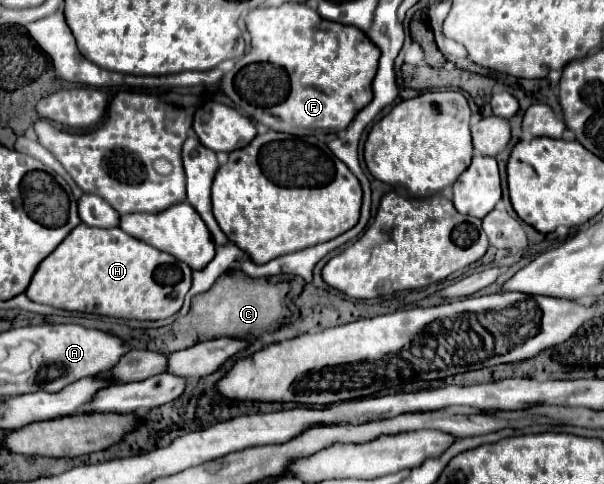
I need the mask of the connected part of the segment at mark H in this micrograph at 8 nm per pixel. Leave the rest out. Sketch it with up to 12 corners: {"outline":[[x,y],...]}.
{"outline":[[80,223],[26,297],[156,321],[192,269],[120,227]]}

